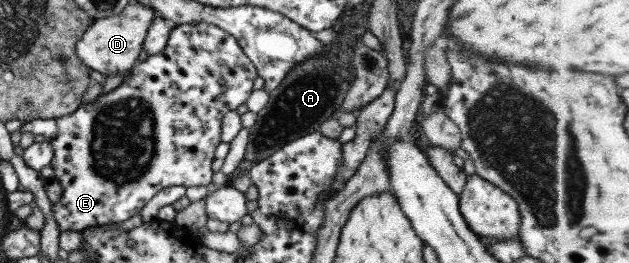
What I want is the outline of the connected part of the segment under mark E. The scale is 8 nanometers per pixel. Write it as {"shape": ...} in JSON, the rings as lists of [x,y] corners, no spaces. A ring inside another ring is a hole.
{"shape":[[[208,23],[180,24],[174,26],[168,41],[164,45],[163,52],[154,56],[147,56],[145,60],[137,61],[132,67],[129,75],[120,82],[120,85],[112,89],[110,93],[98,94],[97,97],[87,104],[81,103],[71,114],[54,119],[33,119],[24,122],[17,131],[20,133],[28,131],[32,134],[40,134],[46,140],[46,143],[52,147],[52,160],[49,166],[53,169],[53,178],[55,178],[62,190],[60,200],[56,204],[51,204],[52,217],[59,231],[77,231],[82,232],[94,226],[102,226],[110,223],[120,223],[130,219],[132,215],[138,214],[138,211],[152,199],[152,196],[160,189],[171,185],[182,185],[185,188],[197,185],[206,185],[211,182],[210,177],[213,173],[211,163],[213,153],[216,147],[221,143],[220,122],[222,116],[227,111],[232,111],[253,91],[253,81],[257,77],[255,67],[252,62],[244,56],[240,45],[236,44],[236,39],[228,35],[226,31],[214,27]]]}

